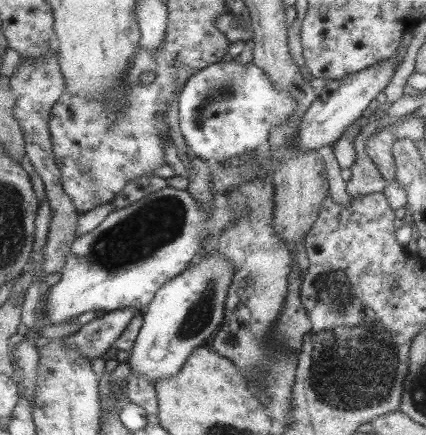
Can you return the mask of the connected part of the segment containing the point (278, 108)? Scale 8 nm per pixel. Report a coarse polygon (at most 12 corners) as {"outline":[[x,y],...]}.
{"outline":[[253,62],[193,73],[179,126],[192,155],[254,153],[296,104]]}

